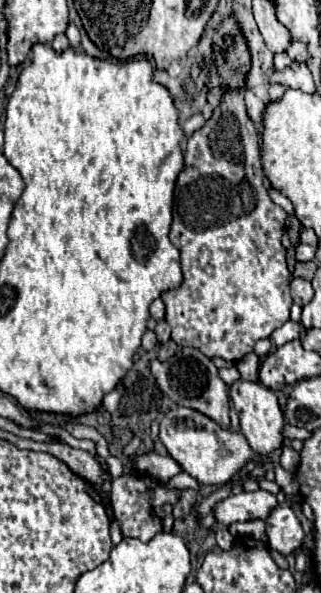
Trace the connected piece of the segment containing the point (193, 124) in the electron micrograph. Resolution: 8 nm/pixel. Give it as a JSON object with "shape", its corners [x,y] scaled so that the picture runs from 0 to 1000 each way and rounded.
{"shape":[[[604,194],[589,199],[567,212],[579,234],[589,233],[607,221],[620,219],[645,202],[626,194]]]}

